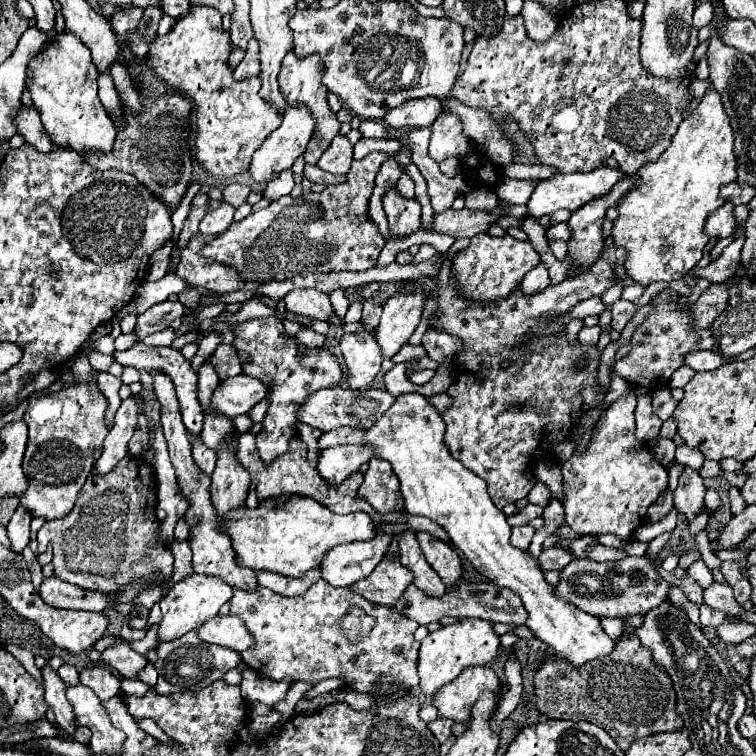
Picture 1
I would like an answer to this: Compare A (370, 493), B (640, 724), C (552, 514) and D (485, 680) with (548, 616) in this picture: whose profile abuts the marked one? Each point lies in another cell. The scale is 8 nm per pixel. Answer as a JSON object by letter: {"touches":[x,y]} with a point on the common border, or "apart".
{"A":{"touches":[394,474]},"B":{"touches":[585,662]},"C":{"touches":[532,554]},"D":"apart"}

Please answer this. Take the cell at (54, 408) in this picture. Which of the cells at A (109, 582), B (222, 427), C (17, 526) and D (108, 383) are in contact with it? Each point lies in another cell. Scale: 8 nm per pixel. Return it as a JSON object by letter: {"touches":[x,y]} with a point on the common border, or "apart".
{"A":{"touches":[75,500]},"B":"apart","C":{"touches":[27,510]},"D":{"touches":[106,400]}}

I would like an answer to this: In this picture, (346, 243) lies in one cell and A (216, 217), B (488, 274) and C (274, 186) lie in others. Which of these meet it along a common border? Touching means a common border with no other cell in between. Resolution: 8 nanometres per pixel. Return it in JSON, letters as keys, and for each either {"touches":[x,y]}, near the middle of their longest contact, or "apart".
{"A":{"touches":[225,229]},"B":"apart","C":{"touches":[280,197]}}

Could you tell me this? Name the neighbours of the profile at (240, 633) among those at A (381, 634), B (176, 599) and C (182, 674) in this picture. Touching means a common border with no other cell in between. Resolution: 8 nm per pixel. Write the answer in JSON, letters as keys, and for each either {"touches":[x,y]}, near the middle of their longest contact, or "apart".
{"A":{"touches":[246,630]},"B":{"touches":[206,620]},"C":{"touches":[216,644]}}

